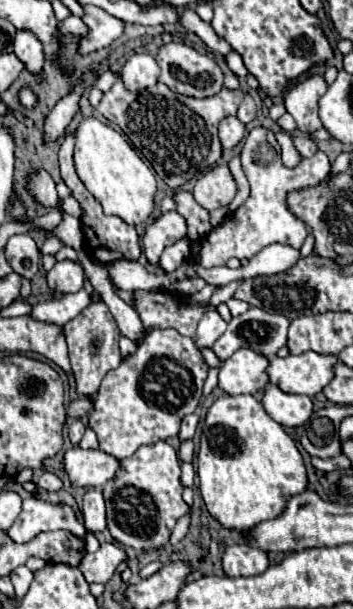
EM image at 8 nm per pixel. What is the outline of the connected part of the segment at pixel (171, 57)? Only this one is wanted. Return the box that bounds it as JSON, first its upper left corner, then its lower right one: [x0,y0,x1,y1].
[157,42,223,98]

